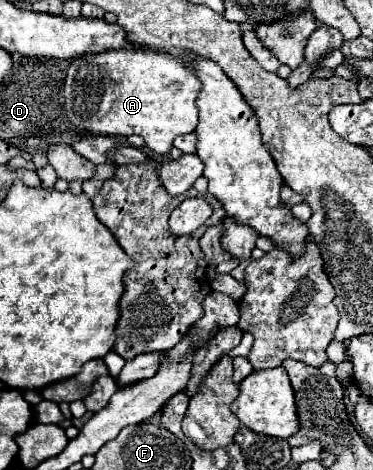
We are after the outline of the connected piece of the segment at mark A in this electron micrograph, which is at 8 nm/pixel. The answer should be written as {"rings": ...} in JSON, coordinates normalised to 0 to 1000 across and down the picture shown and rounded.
{"rings":[[[319,102],[282,106],[265,115],[228,115],[190,128],[190,149],[180,153],[174,174],[174,226],[180,251],[201,260],[217,277],[271,285],[271,289],[351,289],[367,285],[416,328],[448,328],[464,311],[464,298],[485,285],[517,281],[528,272],[528,226],[523,204],[539,191],[534,166],[501,149],[475,123],[448,111],[410,102]]]}

